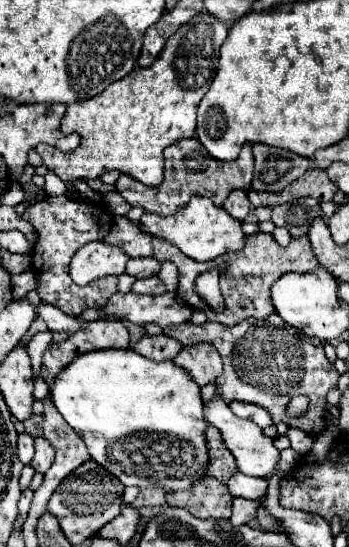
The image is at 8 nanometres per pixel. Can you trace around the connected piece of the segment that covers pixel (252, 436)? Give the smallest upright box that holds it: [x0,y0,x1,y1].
[203,398,279,476]

